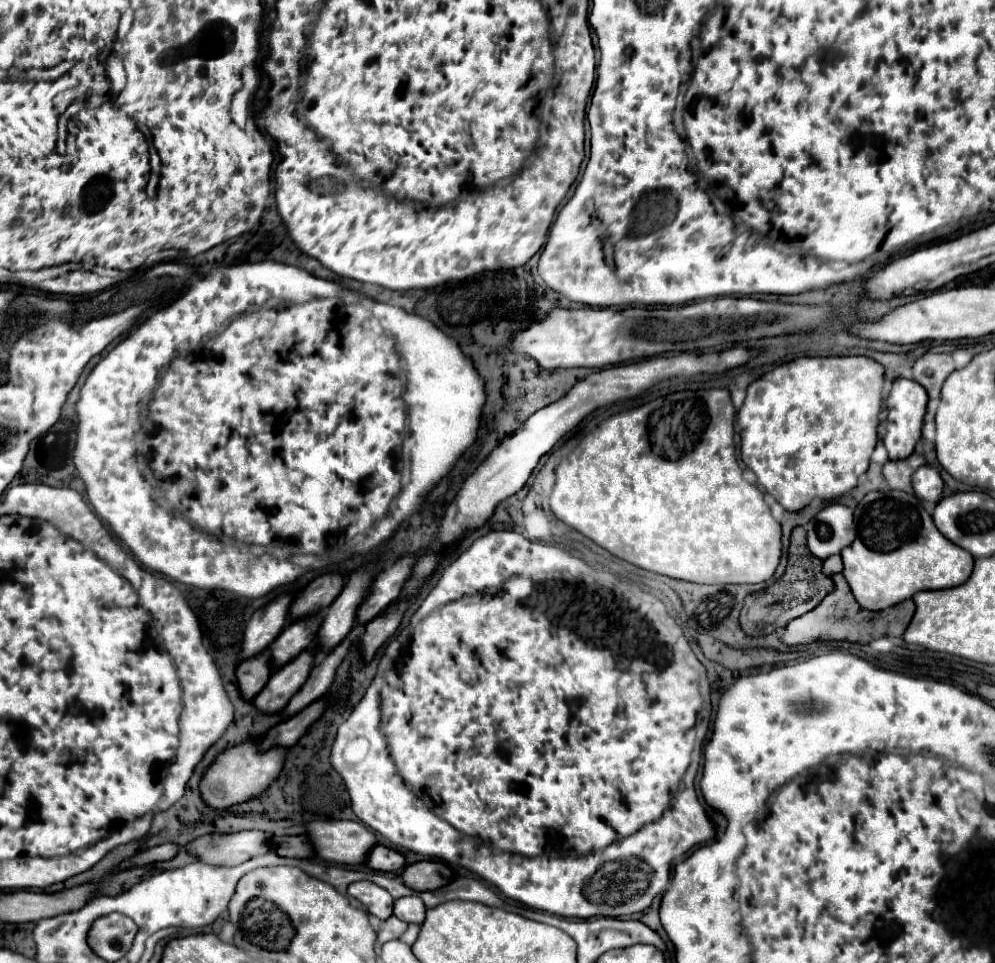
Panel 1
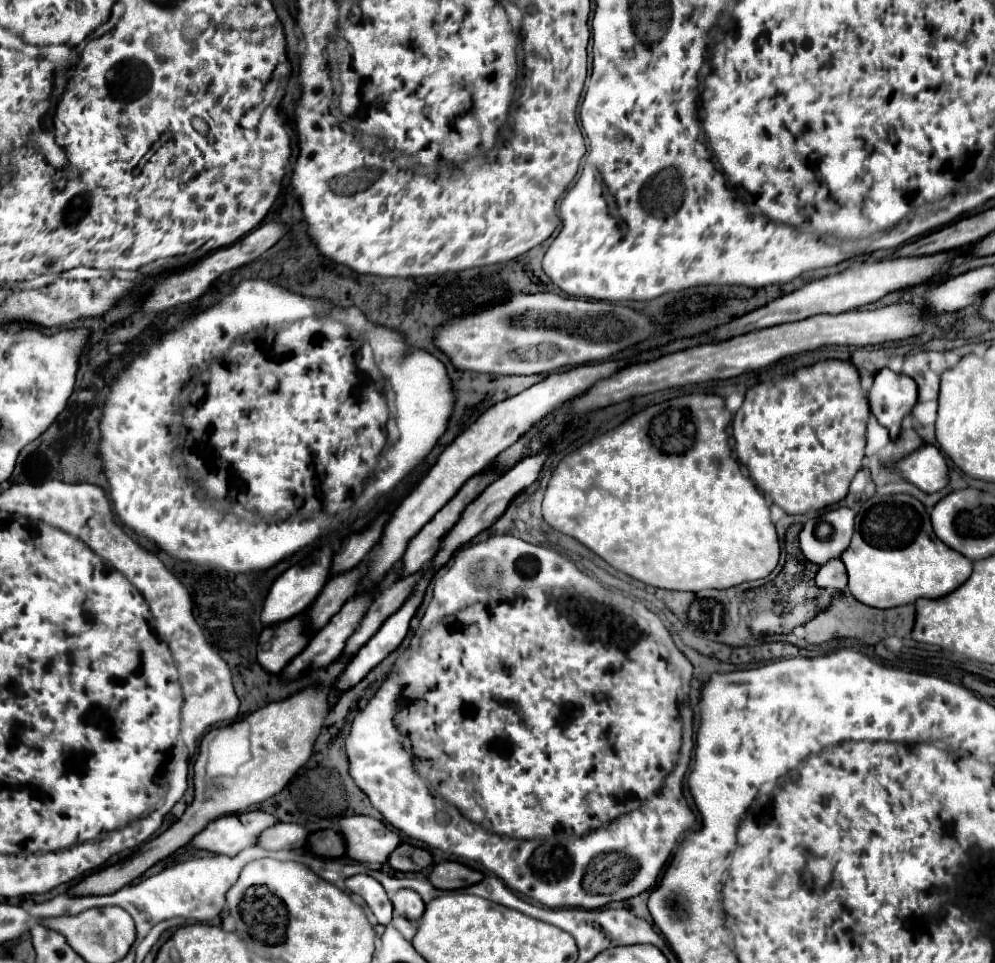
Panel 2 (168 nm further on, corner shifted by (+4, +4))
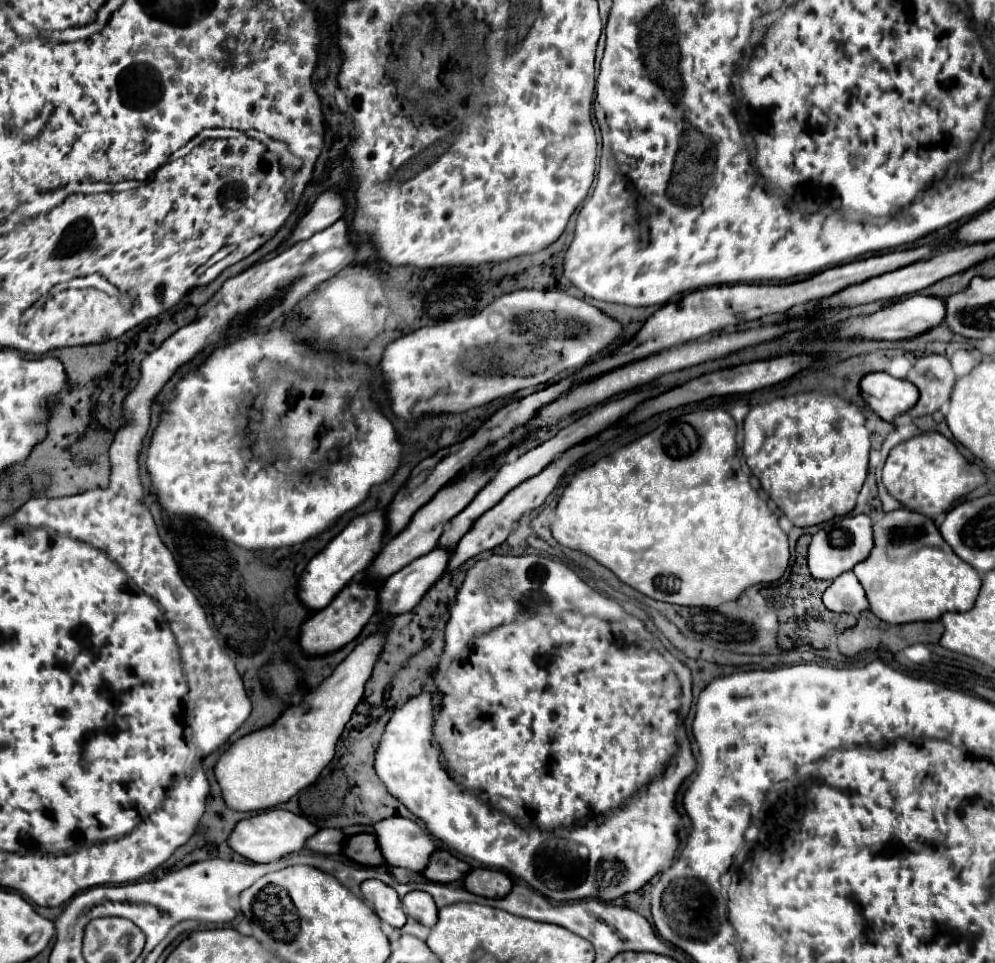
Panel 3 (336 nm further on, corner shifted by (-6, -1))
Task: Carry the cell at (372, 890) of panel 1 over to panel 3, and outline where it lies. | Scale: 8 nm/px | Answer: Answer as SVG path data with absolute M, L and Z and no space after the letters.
M366 880L362 882L362 892L364 892L364 898L372 902L374 912L384 922L396 928L402 928L406 924L406 914L394 888L390 888L382 880Z

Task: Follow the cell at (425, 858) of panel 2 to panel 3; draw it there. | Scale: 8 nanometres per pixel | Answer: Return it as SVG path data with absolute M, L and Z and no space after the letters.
M438 850L438 852L432 854L430 864L428 864L428 868L424 870L424 876L426 876L428 880L432 880L432 882L448 884L448 882L462 880L470 870L472 870L472 868L470 868L464 860L452 856L448 850Z

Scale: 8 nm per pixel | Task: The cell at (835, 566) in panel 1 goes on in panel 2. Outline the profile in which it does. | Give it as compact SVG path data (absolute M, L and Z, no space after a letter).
M840 559L828 561L816 573L816 585L828 591L844 591L846 589L846 569Z

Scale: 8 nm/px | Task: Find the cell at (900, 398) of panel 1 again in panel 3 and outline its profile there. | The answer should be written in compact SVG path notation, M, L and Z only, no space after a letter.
M872 372L872 374L866 374L862 380L860 380L860 390L864 390L864 398L868 402L868 406L882 418L882 420L888 420L892 422L896 416L908 412L916 400L918 400L918 388L908 382L908 380L900 380L900 378L894 378L886 372Z

